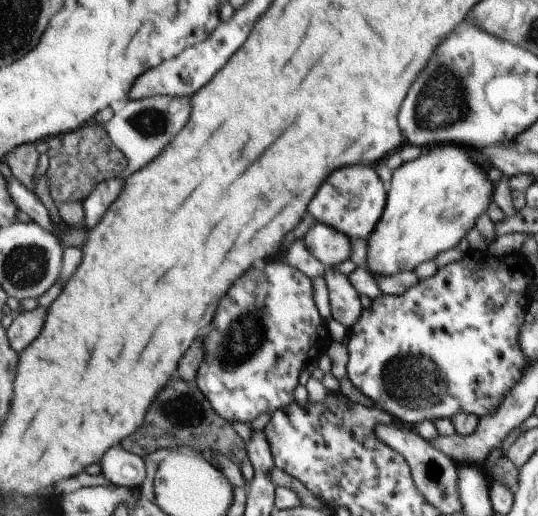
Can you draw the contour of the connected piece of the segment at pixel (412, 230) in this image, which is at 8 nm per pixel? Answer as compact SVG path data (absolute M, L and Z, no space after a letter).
M435 146L417 158L415 162L403 164L395 172L388 191L386 211L368 240L366 267L375 276L391 276L399 272L413 271L419 264L435 260L441 252L457 246L465 239L471 228L476 228L479 218L487 212L493 200L493 183L478 164L469 162L469 154L459 146Z

